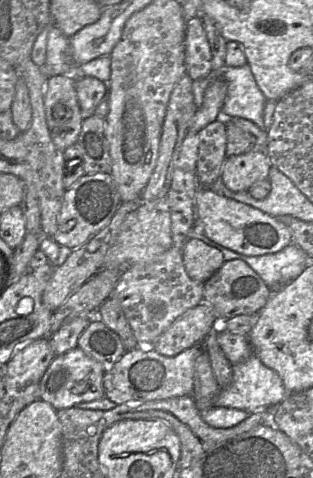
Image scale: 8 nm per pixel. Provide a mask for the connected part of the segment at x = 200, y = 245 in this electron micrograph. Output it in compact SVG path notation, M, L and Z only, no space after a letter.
M187 239L183 246L183 263L187 275L194 281L204 283L223 264L222 253L197 239Z

